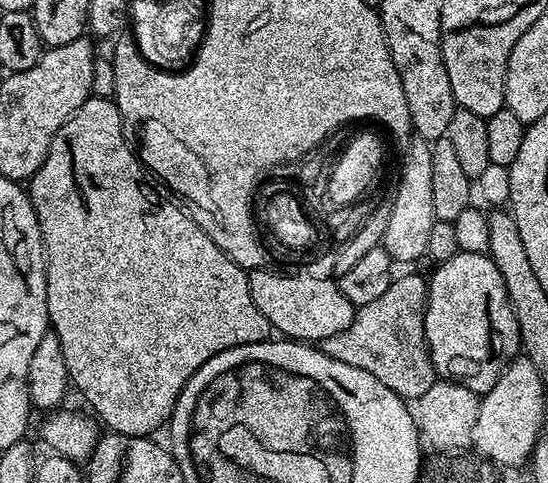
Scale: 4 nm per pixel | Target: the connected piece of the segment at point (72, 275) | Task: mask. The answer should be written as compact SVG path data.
M114 98L86 99L69 121L57 129L53 141L49 145L49 153L37 169L37 173L29 180L29 194L35 216L39 222L39 231L43 235L43 253L47 264L47 317L49 327L61 341L61 353L65 353L68 380L83 394L83 399L96 411L98 422L103 423L116 435L138 435L151 437L159 426L166 424L175 410L175 402L185 389L187 382L217 353L228 351L230 347L240 347L250 343L262 343L272 334L271 322L257 309L251 292L251 280L248 272L237 266L229 256L215 244L214 238L207 235L178 207L178 202L170 203L159 196L159 191L150 183L148 172L137 154L136 148L127 144L123 136L125 124L119 106Z

